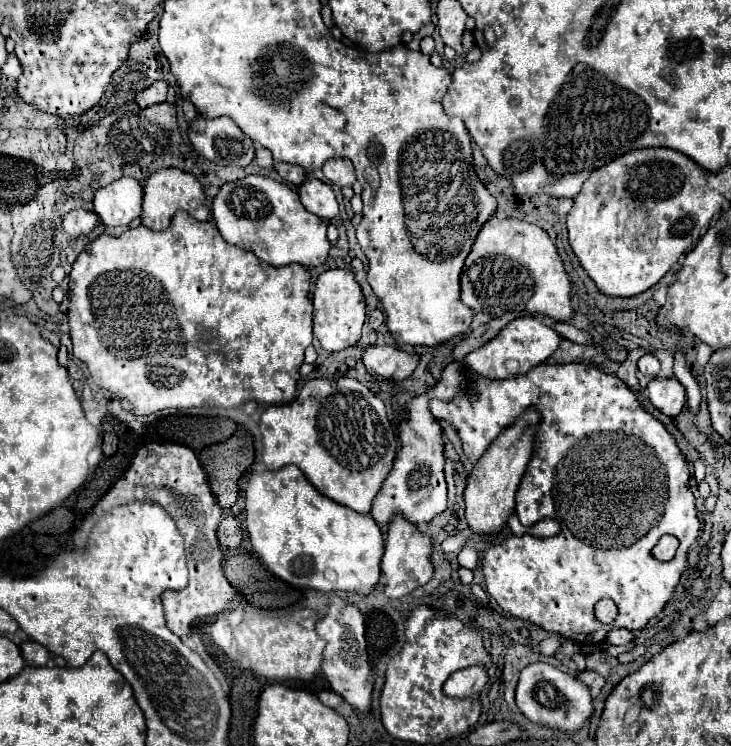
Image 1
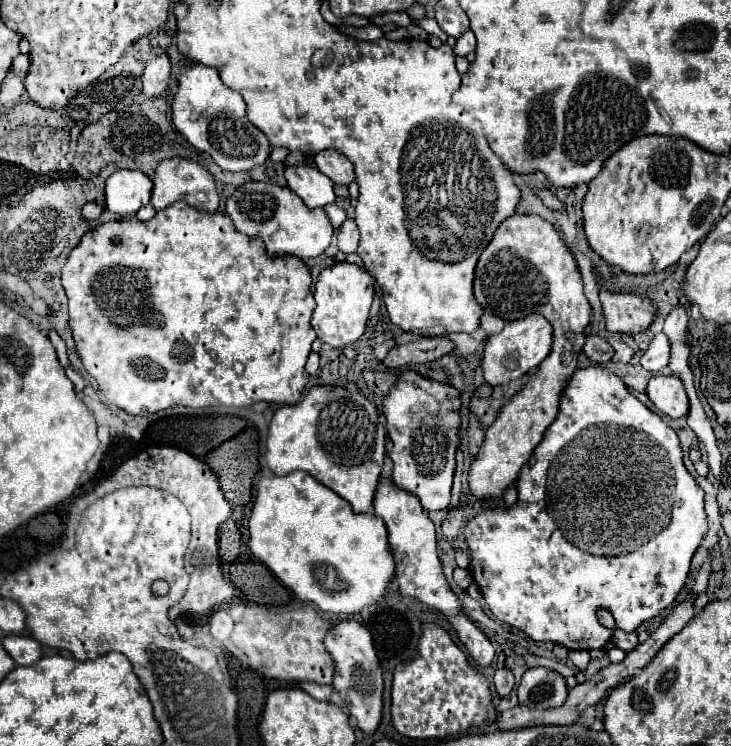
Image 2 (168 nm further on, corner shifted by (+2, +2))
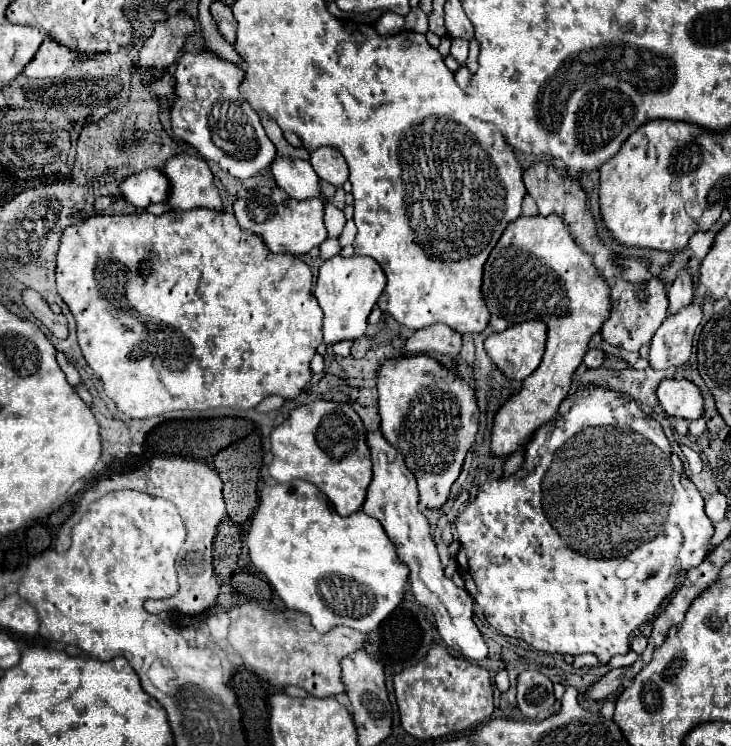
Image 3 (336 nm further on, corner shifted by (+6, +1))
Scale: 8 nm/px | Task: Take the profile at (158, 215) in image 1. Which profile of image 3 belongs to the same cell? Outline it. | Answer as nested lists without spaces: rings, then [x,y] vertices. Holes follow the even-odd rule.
[[[180,153],[166,161],[164,175],[170,181],[166,205],[174,211],[186,211],[194,207],[222,209],[220,193],[212,181],[208,163],[198,155]]]

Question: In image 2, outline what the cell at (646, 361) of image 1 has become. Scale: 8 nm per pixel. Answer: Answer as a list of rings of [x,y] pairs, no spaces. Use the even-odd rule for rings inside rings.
[[[660,332],[654,336],[648,350],[642,354],[640,364],[650,372],[658,372],[668,364],[668,360],[670,360],[670,342],[668,342],[666,334]]]

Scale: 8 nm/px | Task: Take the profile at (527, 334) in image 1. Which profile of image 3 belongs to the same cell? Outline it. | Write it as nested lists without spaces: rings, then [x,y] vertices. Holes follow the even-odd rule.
[[[524,321],[508,327],[502,333],[492,333],[484,341],[486,353],[492,359],[492,363],[512,381],[524,381],[534,369],[540,365],[540,359],[544,355],[546,347],[546,325],[542,321]]]

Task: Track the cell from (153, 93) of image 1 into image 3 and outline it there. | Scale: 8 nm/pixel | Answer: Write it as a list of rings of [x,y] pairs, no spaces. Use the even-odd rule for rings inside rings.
[[[186,13],[178,15],[168,15],[166,21],[156,23],[154,35],[144,43],[140,51],[140,69],[146,73],[152,73],[154,69],[158,71],[168,71],[176,57],[178,51],[182,49],[184,41],[188,35],[194,31],[194,21]]]

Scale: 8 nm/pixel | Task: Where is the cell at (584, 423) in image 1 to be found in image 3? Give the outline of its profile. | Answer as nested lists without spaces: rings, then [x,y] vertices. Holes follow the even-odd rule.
[[[584,385],[574,395],[568,395],[558,413],[544,429],[538,429],[536,441],[528,443],[524,465],[510,477],[498,481],[486,481],[476,501],[472,501],[464,513],[456,519],[456,529],[460,535],[460,551],[458,551],[458,565],[462,569],[462,577],[466,581],[466,591],[472,599],[482,607],[488,623],[502,631],[504,635],[524,639],[534,649],[546,653],[562,653],[562,655],[580,655],[580,653],[594,653],[600,663],[608,663],[612,655],[628,651],[628,635],[640,625],[646,623],[656,609],[662,605],[664,599],[676,587],[680,571],[690,567],[698,567],[706,557],[706,547],[712,539],[714,525],[704,513],[704,499],[696,485],[684,473],[682,461],[672,451],[662,425],[646,415],[638,403],[628,397],[626,393],[600,387],[600,385]]]

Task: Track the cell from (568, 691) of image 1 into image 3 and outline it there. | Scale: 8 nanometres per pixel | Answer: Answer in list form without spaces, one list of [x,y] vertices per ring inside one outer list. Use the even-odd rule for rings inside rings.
[[[524,671],[518,677],[518,709],[526,719],[542,719],[554,705],[552,681],[540,671]]]

